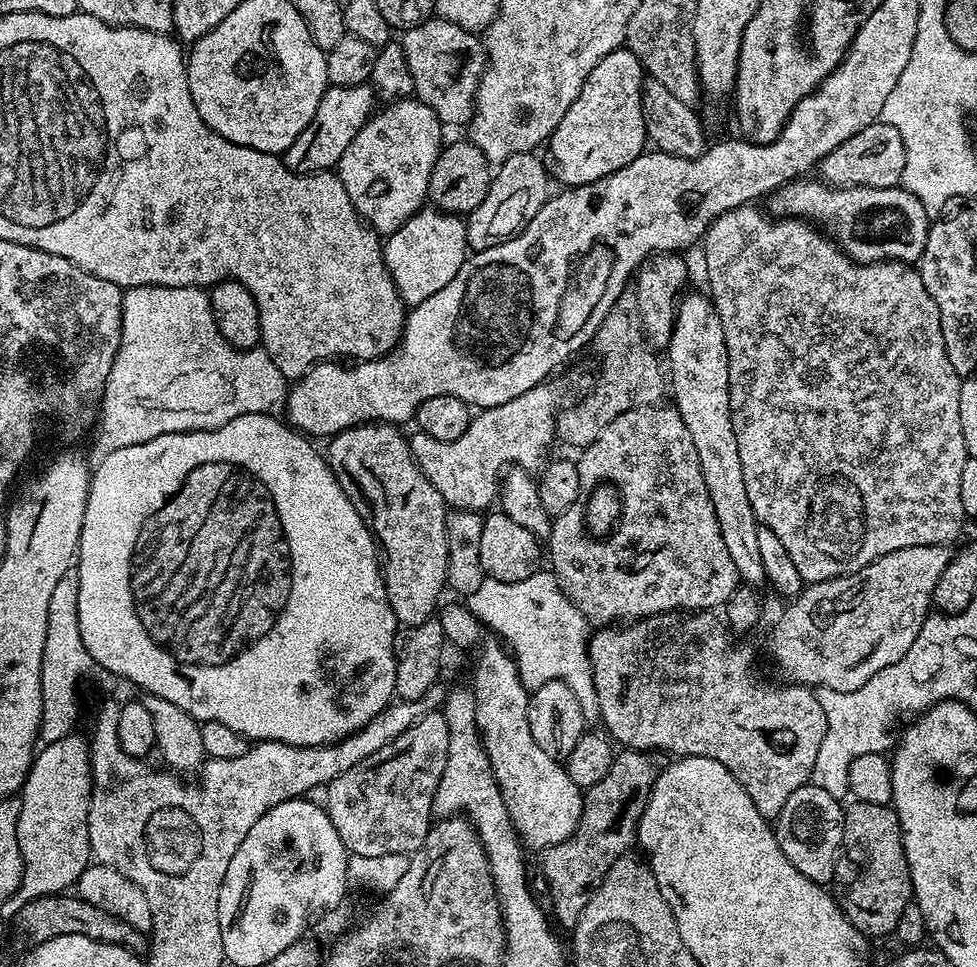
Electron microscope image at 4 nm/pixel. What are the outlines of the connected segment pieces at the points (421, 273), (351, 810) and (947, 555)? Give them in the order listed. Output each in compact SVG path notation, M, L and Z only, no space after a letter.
M425 206L415 212L396 232L383 241L384 261L398 294L405 305L426 302L430 294L438 294L442 286L454 279L470 255L468 225L459 215Z
M428 710L418 722L414 722L414 726L410 726L410 730L398 734L390 746L382 746L382 750L358 762L358 766L350 766L346 774L338 774L334 782L326 785L326 811L330 822L334 822L334 830L338 830L338 838L342 838L344 849L351 855L366 858L386 854L408 856L418 851L434 823L434 794L438 790L438 782L442 782L442 770L446 770L446 754L450 754L450 730L446 730L444 713Z
M942 544L906 546L906 550L894 550L857 572L808 584L777 618L768 636L768 652L777 670L784 675L783 679L813 690L829 688L849 692L858 690L858 686L866 686L878 670L886 670L886 666L898 662L898 658L914 646L914 638L918 638L933 607L934 586L938 586L938 578L942 578L942 570L946 570L953 555L953 549Z

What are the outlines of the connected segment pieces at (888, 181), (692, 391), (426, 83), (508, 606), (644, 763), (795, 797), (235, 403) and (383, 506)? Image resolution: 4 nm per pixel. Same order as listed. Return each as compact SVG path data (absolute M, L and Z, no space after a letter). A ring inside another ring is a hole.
M877 122L854 134L854 138L846 138L838 150L830 150L830 154L820 160L818 176L824 183L838 188L867 184L875 188L895 188L900 184L905 166L906 146L902 146L902 134L898 134L892 124Z
M703 291L690 292L681 295L676 305L674 330L666 349L670 392L676 395L674 406L682 414L682 422L686 422L690 438L694 438L698 466L702 466L702 478L706 482L706 490L710 490L710 502L714 502L714 515L718 517L718 530L722 530L722 542L726 542L726 550L736 564L741 581L760 586L766 580L762 554L758 551L758 529L762 525L750 506L750 494L746 494L738 438L734 438L726 334L722 334L722 322L711 299Z
M433 18L422 22L422 26L414 26L410 32L403 33L402 43L410 66L410 78L414 78L415 99L430 106L441 125L467 125L474 115L476 93L480 91L480 75L486 67L486 48L481 37L477 33L462 30L462 26L454 26L454 22Z
M537 570L530 574L530 578L522 578L522 582L498 582L486 578L474 594L466 597L466 607L479 617L482 624L491 626L496 624L495 635L506 645L507 651L518 666L518 674L522 678L524 687L531 690L538 686L546 686L546 682L560 680L570 690L574 690L574 698L582 706L585 721L599 721L598 698L594 690L592 677L592 663L588 661L588 642L590 639L590 625L584 615L570 602L570 598L560 591L560 583L551 570Z
M620 750L613 755L610 774L590 786L584 793L584 809L580 815L578 826L566 842L558 842L558 846L545 848L542 853L544 859L544 876L548 879L548 896L552 899L550 912L555 923L561 924L565 930L575 928L576 923L582 918L582 910L586 910L586 902L596 893L596 888L608 877L610 866L618 862L620 856L629 855L637 843L636 827L640 825L640 819L644 813L644 807L648 805L648 799L652 793L652 787L656 785L656 779L660 777L661 765L656 764L657 757L650 752L633 752Z
M809 782L790 794L786 806L782 806L780 815L774 821L774 831L778 846L782 846L782 854L786 854L798 871L806 874L806 878L815 884L827 885L836 872L836 857L844 837L844 813L841 801Z
M142 286L129 288L124 292L124 313L122 314L122 338L120 349L114 358L114 366L110 370L110 378L104 383L102 403L98 408L98 424L100 420L100 437L96 440L97 457L110 454L114 450L122 450L126 446L138 446L142 442L150 442L150 438L158 438L162 434L175 432L210 432L212 428L226 426L234 418L242 414L258 414L259 412L271 413L285 403L290 387L289 381L284 379L282 370L274 366L270 354L263 347L245 348L243 350L230 346L226 338L218 330L212 313L212 301L209 293L203 288L171 288L170 286Z
M379 422L375 424L360 424L357 428L347 428L346 431L338 433L337 436L331 437L331 439L327 441L328 452L326 448L326 459L332 473L338 478L342 490L350 498L350 502L356 507L358 514L362 517L365 524L367 524L372 530L372 535L378 545L379 551L382 553L384 589L388 595L390 610L394 610L397 625L407 626L409 624L421 624L422 622L433 619L434 613L437 611L438 605L441 603L440 591L445 591L448 582L446 518L448 517L450 508L449 505L444 503L442 494L438 494L438 490L434 490L434 482L430 482L430 478L426 478L426 474L422 474L422 470L416 465L415 460L412 458L412 446L409 437L407 435L403 436L400 432L403 431L401 431L401 429L395 424L381 424Z

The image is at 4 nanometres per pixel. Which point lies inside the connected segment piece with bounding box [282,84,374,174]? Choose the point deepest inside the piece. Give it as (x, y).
(343, 111)

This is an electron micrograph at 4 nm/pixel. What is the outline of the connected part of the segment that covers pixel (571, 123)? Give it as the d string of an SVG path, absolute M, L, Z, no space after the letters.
M627 46L615 48L582 82L582 90L578 98L566 110L562 122L553 130L551 138L546 141L547 159L550 161L550 172L553 177L561 180L561 185L575 186L598 182L598 178L606 178L606 174L614 174L614 170L622 170L634 158L638 158L646 148L646 126L642 118L642 90L646 73L640 60Z

